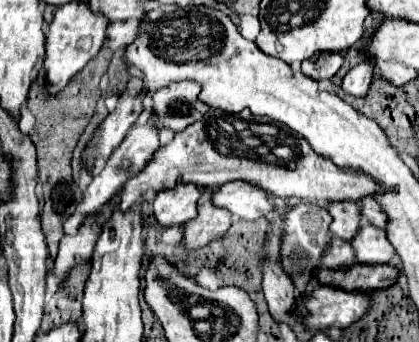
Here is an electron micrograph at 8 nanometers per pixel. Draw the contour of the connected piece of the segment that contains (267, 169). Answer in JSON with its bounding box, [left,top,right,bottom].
[122,110,382,210]

